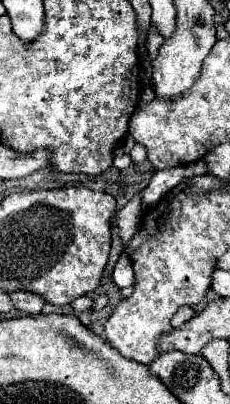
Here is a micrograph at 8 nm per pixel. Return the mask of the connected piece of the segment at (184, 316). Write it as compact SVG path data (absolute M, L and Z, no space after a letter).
M181 308L175 316L173 316L173 320L171 320L171 324L173 324L173 328L179 328L179 326L183 326L185 322L189 322L191 320L191 316L195 314L195 310L193 308Z

